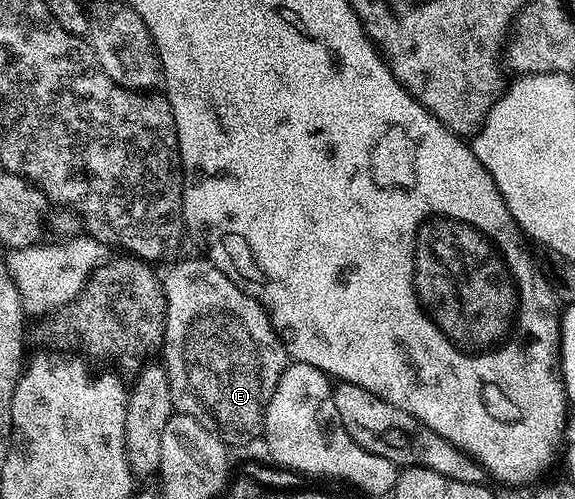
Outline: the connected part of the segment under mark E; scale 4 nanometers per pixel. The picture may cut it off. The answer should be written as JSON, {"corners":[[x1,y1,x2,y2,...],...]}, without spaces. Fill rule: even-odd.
{"corners":[[206,258,182,260,175,262,180,264,172,263,167,276,162,277,167,317,163,323,161,363,167,369,172,409,197,418,201,426,215,433,228,446,262,437,269,398,273,398,273,390,277,390,277,382,289,363,285,346,275,333,267,311,232,277]]}

